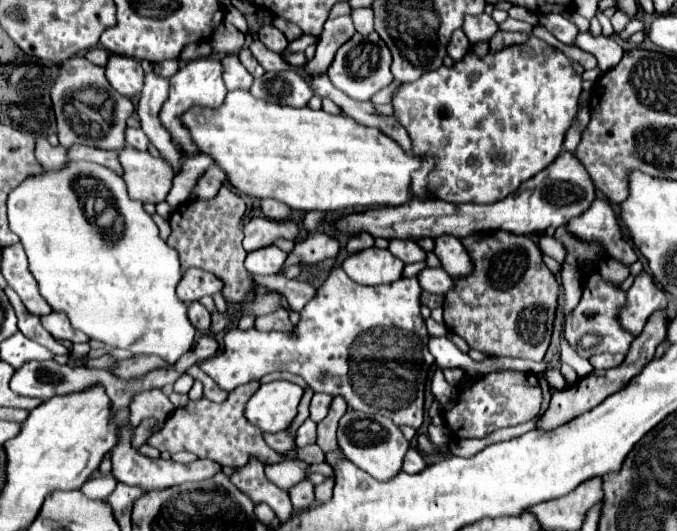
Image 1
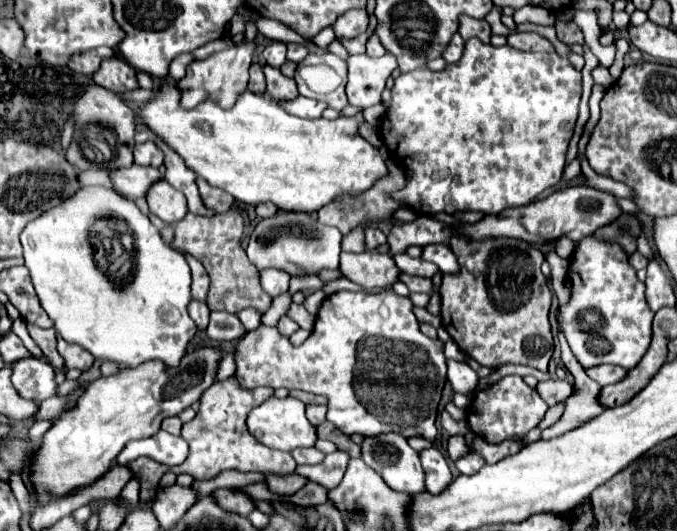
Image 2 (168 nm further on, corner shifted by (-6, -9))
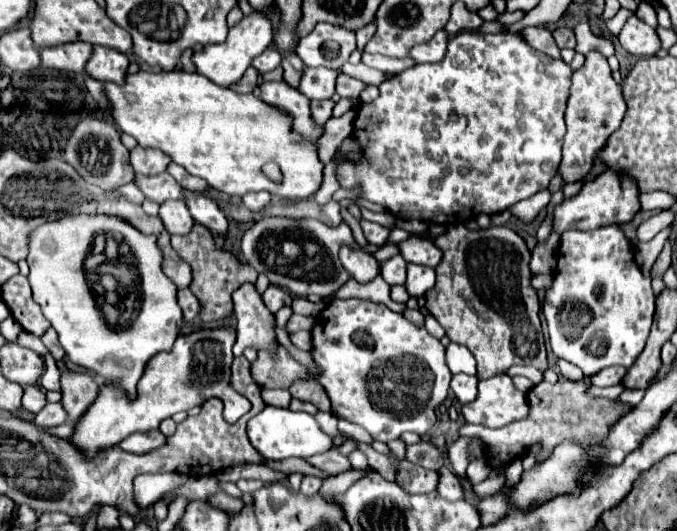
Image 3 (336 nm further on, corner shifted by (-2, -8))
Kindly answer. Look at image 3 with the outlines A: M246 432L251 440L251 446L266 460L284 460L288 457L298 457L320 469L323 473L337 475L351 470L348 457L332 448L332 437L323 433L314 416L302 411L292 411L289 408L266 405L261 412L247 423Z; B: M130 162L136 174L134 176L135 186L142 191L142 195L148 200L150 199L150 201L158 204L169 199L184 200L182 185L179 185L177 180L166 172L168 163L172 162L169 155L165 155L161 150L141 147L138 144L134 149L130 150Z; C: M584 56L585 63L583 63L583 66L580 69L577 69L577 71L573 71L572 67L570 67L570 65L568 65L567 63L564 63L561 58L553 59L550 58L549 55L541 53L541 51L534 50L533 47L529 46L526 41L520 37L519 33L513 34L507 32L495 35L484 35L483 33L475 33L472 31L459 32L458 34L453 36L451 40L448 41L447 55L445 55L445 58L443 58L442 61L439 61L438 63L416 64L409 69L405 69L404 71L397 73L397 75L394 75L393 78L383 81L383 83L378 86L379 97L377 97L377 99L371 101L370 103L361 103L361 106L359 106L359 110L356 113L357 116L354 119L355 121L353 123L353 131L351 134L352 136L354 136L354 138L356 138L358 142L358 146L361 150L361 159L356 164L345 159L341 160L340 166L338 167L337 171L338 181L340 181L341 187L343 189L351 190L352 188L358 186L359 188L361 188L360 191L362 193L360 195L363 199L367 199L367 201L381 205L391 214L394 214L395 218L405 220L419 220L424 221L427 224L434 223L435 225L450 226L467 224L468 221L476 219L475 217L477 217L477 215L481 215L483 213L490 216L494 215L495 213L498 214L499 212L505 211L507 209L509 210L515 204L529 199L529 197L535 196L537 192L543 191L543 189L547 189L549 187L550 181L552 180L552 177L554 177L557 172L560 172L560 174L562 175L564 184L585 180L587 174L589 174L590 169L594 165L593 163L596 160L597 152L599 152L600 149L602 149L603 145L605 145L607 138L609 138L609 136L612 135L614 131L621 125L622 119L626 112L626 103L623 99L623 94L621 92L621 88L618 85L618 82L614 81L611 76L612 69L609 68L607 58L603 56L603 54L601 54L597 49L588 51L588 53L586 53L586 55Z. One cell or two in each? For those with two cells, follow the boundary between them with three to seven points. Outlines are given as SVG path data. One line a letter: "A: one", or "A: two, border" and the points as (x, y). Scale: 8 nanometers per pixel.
A: two, border (331, 448), (317, 453), (303, 459)
B: two, border (165, 172), (151, 175), (136, 174)
C: two, border (573, 71), (570, 74), (571, 84), (564, 113), (565, 132), (558, 171)

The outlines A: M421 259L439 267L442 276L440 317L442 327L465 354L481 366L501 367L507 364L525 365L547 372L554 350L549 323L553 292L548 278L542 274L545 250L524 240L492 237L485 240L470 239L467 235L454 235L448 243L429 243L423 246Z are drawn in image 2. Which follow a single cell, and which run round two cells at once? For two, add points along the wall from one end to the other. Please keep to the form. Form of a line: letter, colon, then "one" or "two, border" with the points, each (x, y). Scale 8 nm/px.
A: two, border (448, 243), (448, 247), (458, 263), (458, 269), (455, 273), (443, 274)

